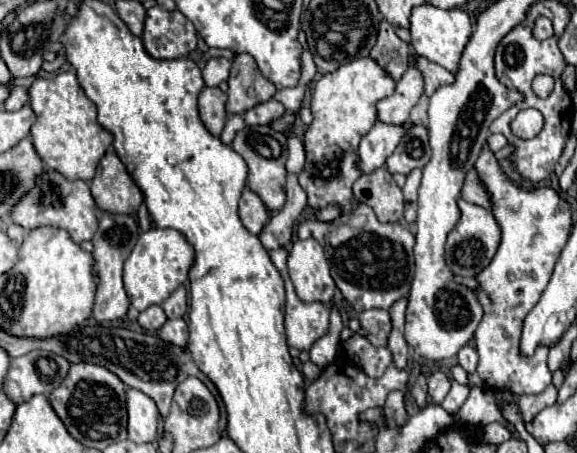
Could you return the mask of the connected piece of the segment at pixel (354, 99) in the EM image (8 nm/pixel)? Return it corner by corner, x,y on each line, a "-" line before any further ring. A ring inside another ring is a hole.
360,58
340,66
336,72
324,74
312,94
312,124
304,134
306,164
300,172
300,186
308,194
308,208
312,212
336,204
342,212
358,206
352,196
352,184
362,176
358,146
362,136
378,120
376,104
394,92
394,80
384,76
372,58

